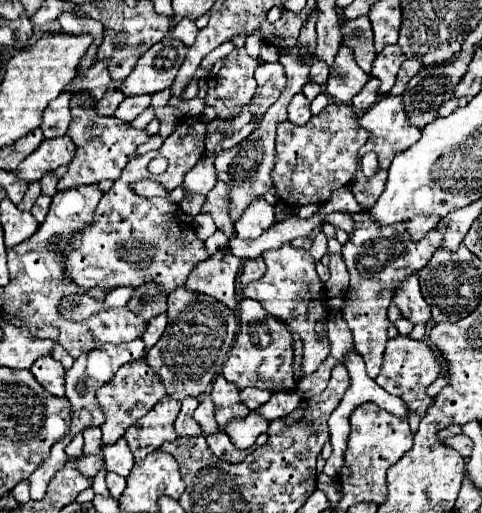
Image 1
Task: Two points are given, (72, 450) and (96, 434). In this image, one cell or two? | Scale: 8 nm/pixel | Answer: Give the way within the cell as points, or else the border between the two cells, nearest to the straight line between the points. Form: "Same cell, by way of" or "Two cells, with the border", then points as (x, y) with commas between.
Two cells, with the border (82, 434), (84, 440), (83, 454)

